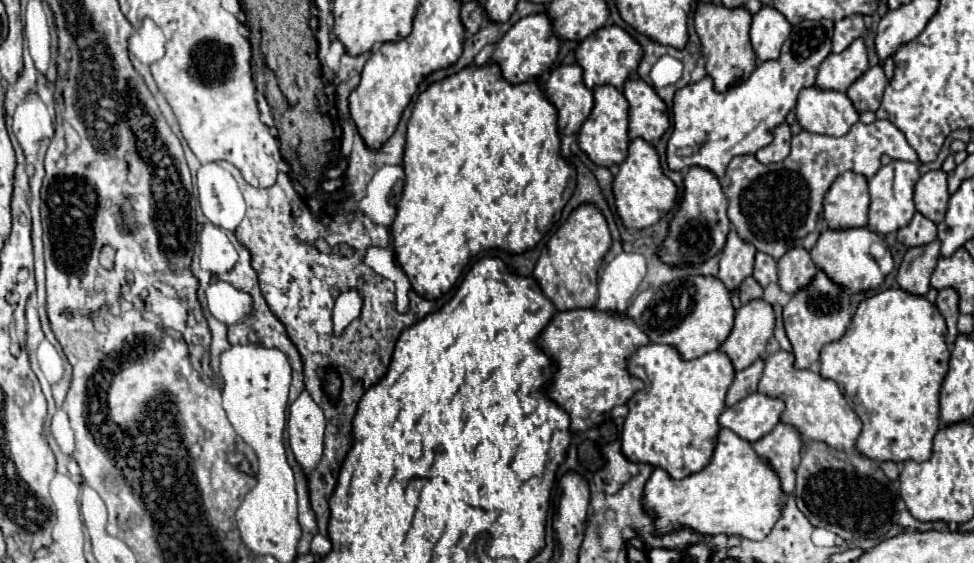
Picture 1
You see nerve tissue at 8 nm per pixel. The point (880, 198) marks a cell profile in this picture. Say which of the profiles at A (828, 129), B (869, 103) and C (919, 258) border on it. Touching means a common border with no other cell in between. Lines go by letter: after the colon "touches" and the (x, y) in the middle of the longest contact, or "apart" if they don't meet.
A: apart
B: apart
C: apart

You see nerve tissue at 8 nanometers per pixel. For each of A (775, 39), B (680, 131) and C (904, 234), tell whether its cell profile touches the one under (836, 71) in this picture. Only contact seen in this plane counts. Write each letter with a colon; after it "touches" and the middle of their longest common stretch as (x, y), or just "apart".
A: apart
B: touches (818, 67)
C: apart

